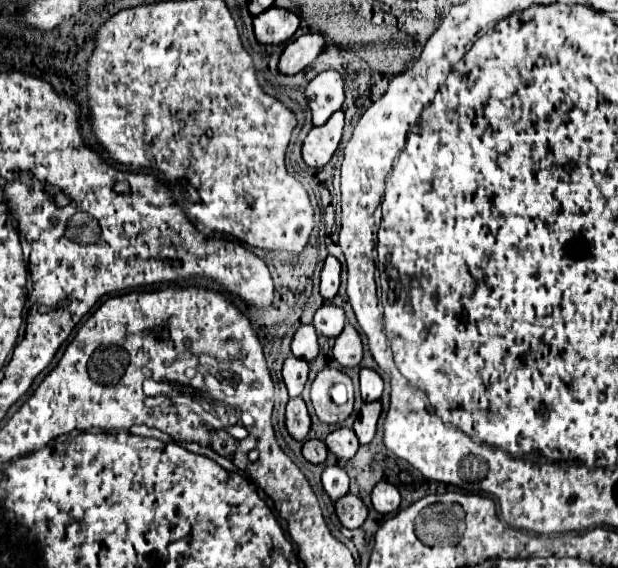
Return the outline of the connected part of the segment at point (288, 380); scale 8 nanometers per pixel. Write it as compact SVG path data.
M289 357L283 363L283 381L287 385L287 391L289 391L291 399L295 399L303 393L303 387L307 383L307 375L309 375L307 361L297 359L297 357Z

